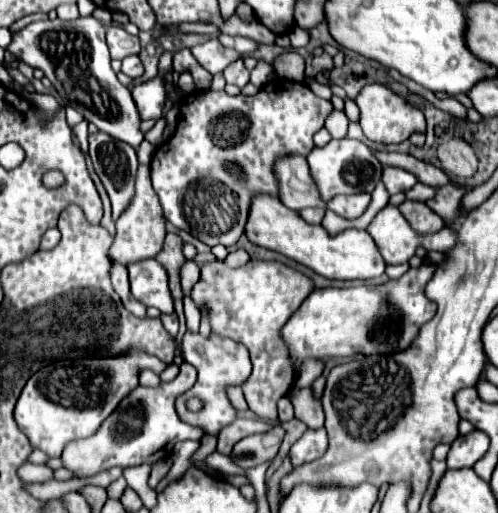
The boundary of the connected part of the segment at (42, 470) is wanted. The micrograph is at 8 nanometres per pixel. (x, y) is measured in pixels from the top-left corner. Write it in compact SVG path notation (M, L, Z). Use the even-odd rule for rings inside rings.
M22 464L18 468L18 478L22 482L46 482L52 480L52 470L44 464Z

